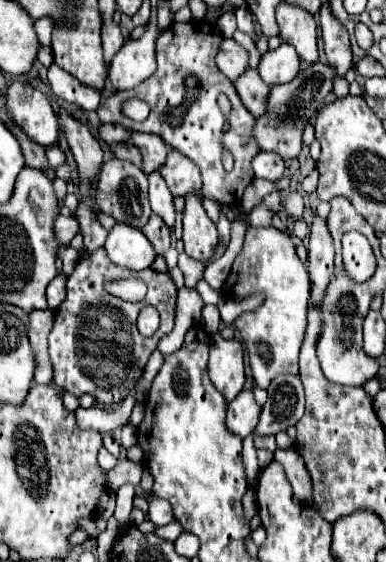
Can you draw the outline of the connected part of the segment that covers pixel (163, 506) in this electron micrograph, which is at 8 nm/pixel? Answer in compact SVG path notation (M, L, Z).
M140 485L135 488L136 495L143 495L148 504L150 520L157 526L163 526L174 521L172 507L167 500L149 497Z

